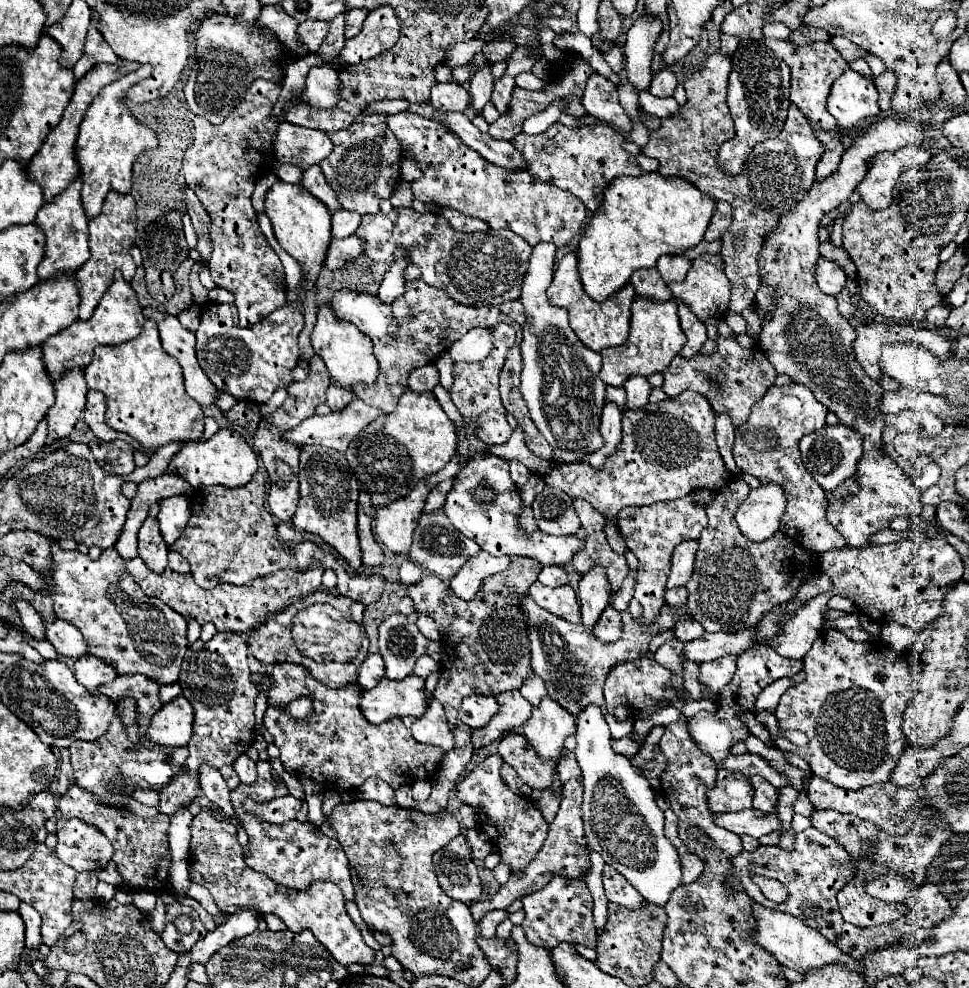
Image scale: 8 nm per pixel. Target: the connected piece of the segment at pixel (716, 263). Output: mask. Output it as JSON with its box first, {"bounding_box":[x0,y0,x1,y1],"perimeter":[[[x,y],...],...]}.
{"bounding_box":[669,255,729,321],"perimeter":[[[701,255],[693,259],[693,265],[685,277],[685,281],[669,283],[673,297],[685,301],[689,309],[705,321],[707,317],[723,315],[729,307],[729,279],[725,277],[723,257],[717,255]]]}

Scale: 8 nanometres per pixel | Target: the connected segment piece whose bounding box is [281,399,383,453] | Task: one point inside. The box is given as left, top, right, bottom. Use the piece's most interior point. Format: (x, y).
(336, 430)

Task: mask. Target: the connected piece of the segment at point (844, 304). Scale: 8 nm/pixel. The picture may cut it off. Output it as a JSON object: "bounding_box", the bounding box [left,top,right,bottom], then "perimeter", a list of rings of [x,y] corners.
{"bounding_box":[835,279,857,317],"perimeter":[[[847,279],[845,287],[841,293],[835,295],[837,303],[839,303],[839,313],[843,317],[853,317],[855,309],[857,309],[857,281],[855,279]]]}

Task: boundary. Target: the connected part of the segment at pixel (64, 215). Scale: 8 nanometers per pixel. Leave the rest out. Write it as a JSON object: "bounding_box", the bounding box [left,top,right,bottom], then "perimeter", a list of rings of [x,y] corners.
{"bounding_box":[33,179,89,281],"perimeter":[[[75,179],[59,197],[55,197],[51,203],[45,203],[33,225],[37,225],[45,233],[45,255],[43,261],[37,267],[37,275],[41,281],[53,279],[59,271],[71,273],[83,267],[89,259],[89,247],[87,247],[87,215],[83,213],[81,201],[79,201],[79,189],[81,181]]]}

